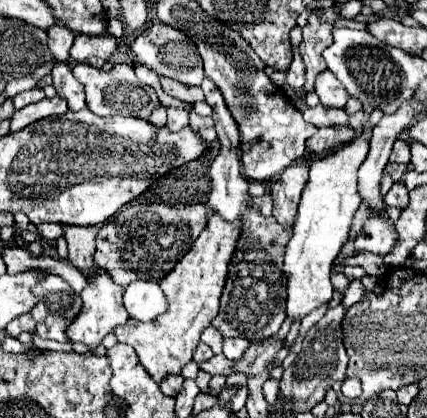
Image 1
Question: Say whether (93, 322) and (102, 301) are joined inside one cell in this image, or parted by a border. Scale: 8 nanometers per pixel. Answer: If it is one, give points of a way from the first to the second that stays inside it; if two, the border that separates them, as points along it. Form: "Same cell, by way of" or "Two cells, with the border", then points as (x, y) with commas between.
Same cell, by way of (95, 310)

